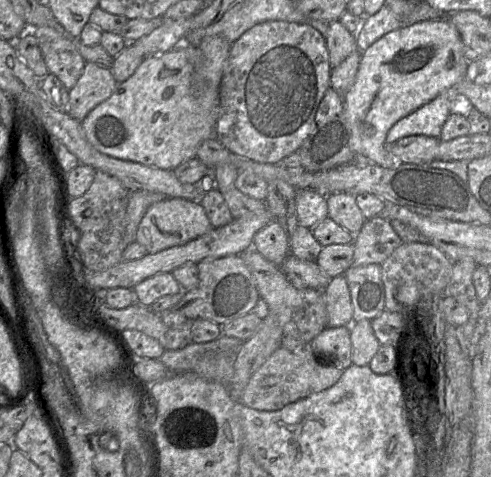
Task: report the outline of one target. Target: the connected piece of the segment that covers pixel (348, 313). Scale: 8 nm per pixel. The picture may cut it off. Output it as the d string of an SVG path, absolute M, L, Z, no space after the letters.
M345 276L332 278L323 293L327 310L327 327L351 326L353 308Z

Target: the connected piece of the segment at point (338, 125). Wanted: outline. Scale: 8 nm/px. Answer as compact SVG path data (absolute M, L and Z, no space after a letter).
M330 87L316 112L313 128L298 148L302 169L307 172L322 172L355 162L356 153L350 148L350 129L345 120L343 96Z

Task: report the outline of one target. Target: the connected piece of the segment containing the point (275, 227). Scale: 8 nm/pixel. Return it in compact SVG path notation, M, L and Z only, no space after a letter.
M273 220L255 234L253 249L281 267L290 253L290 236L279 221Z

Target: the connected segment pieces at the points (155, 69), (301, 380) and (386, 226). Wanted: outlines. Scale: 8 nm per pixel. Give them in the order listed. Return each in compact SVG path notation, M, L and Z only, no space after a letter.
M182 43L178 47L161 53L146 56L135 72L125 81L118 83L113 94L105 101L92 109L88 115L81 121L82 128L88 141L100 152L121 160L137 162L152 168L164 170L173 170L180 164L196 157L197 150L201 143L209 138L215 137L215 128L220 114L220 93L215 88L204 88L203 93L195 96L193 93L193 74L200 60L200 51L198 46L192 46L188 43Z
M280 346L251 376L240 395L240 402L255 410L276 411L299 399L328 389L340 379L343 371L319 363L320 360L316 360L315 354L308 346L294 351Z
M378 215L368 219L354 236L352 266L381 265L402 243L389 218Z

